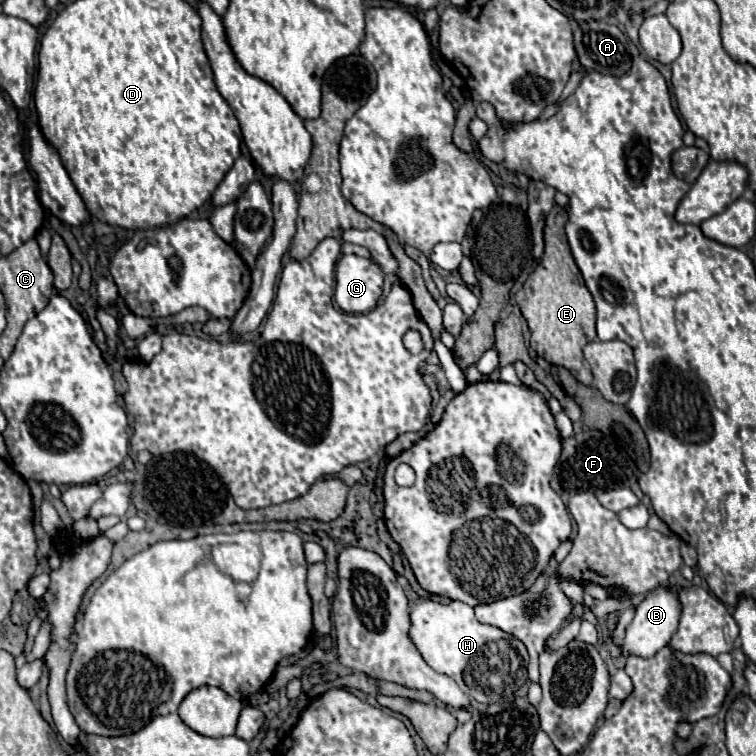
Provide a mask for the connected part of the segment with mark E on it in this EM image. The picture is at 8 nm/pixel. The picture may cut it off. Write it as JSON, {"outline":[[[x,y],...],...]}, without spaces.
{"outline":[[[554,206],[548,214],[544,228],[544,256],[536,270],[526,278],[522,290],[516,294],[516,304],[520,306],[520,312],[530,326],[530,346],[536,350],[536,354],[550,364],[564,366],[578,382],[592,386],[592,372],[584,364],[582,348],[596,338],[596,308],[592,294],[586,288],[584,278],[574,262],[574,256],[568,252],[570,246],[564,234],[566,220],[568,214],[562,206]]]}

